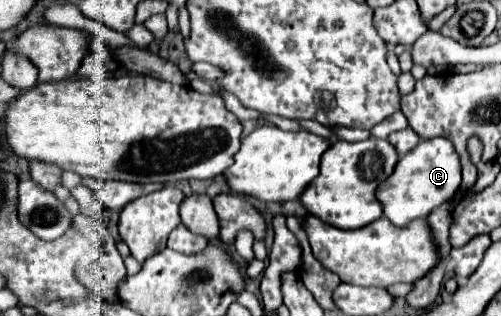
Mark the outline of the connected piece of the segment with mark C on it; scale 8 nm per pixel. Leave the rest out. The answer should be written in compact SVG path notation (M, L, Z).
M436 137L420 141L410 153L406 153L398 161L390 179L378 187L376 197L384 207L384 215L394 225L404 227L418 217L428 217L436 207L440 207L458 191L460 183L460 157L454 151L454 145L444 137Z

